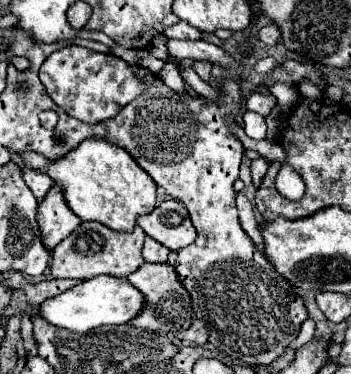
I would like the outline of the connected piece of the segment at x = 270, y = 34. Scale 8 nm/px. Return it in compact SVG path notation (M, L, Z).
M269 23L269 25L265 25L265 27L261 29L259 37L261 37L261 41L263 41L265 45L275 45L275 43L281 39L281 31L279 31L279 27L277 27L275 23Z

